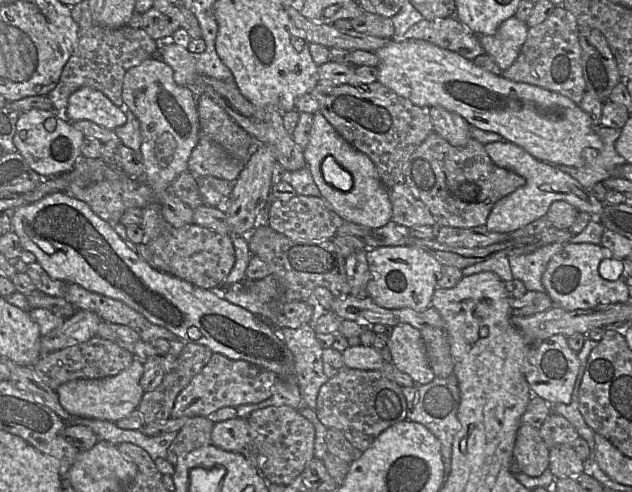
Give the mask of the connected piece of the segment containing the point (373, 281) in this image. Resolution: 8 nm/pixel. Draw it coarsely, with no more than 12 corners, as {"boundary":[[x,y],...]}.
{"boundary":[[417,246],[368,248],[377,305],[431,306],[443,267]]}

